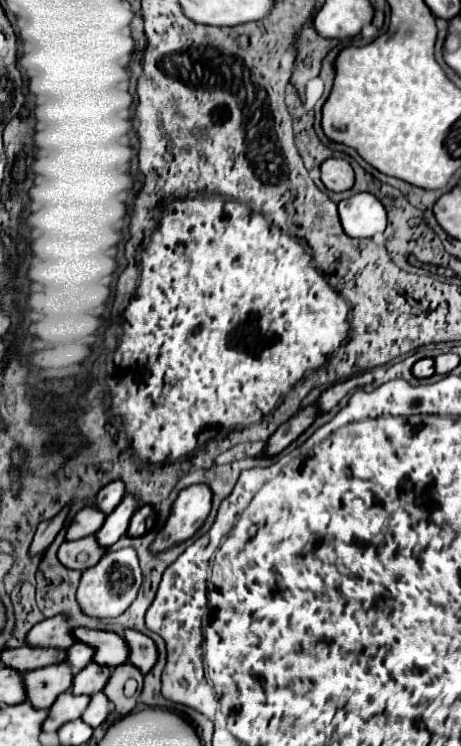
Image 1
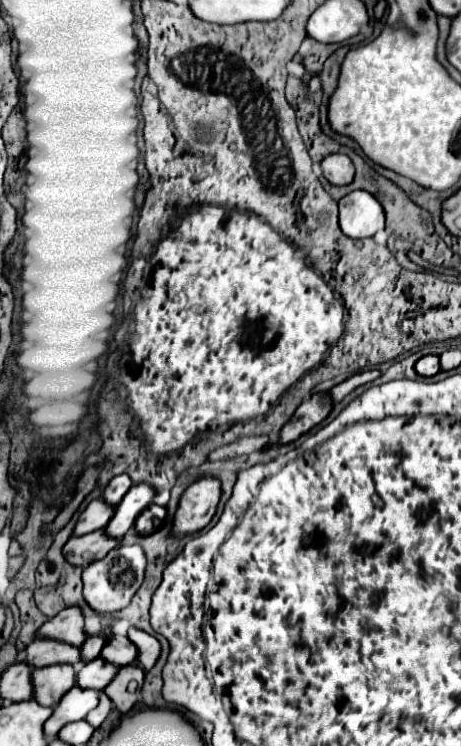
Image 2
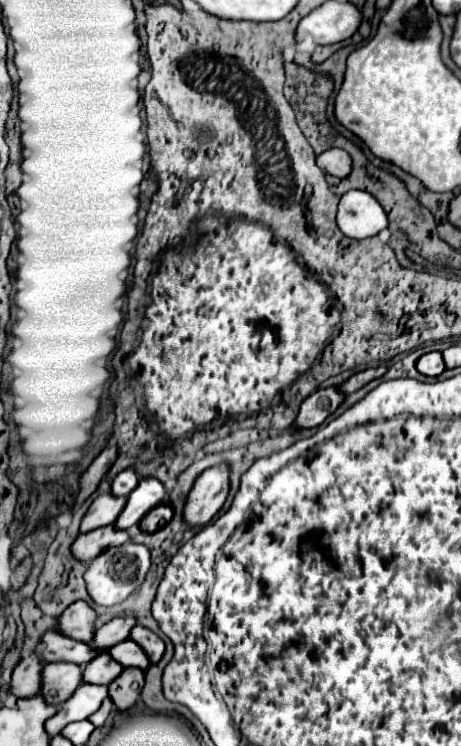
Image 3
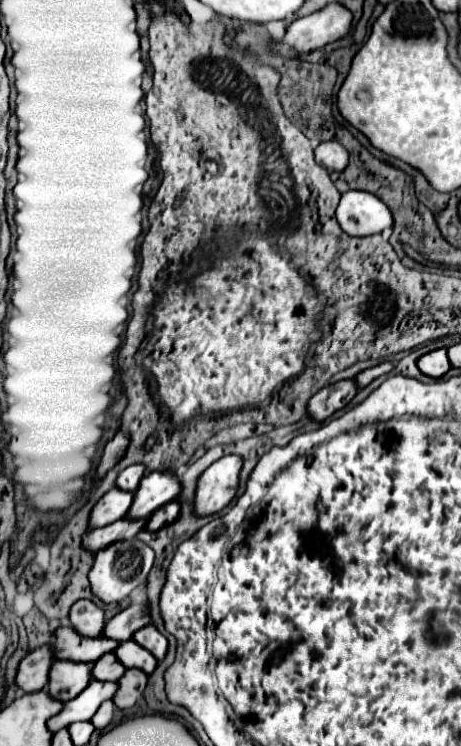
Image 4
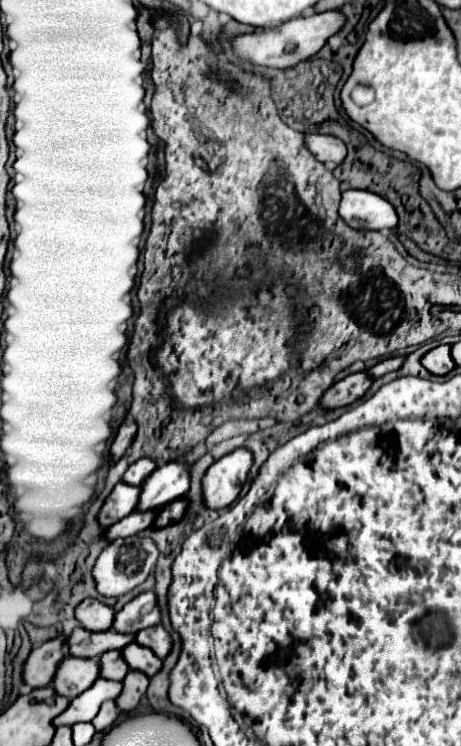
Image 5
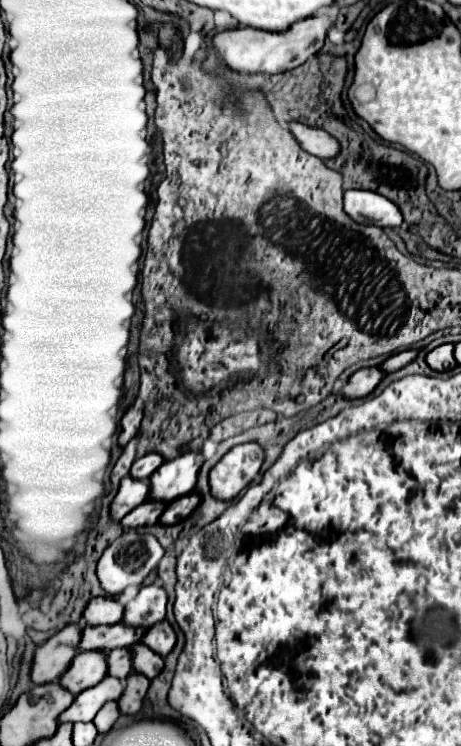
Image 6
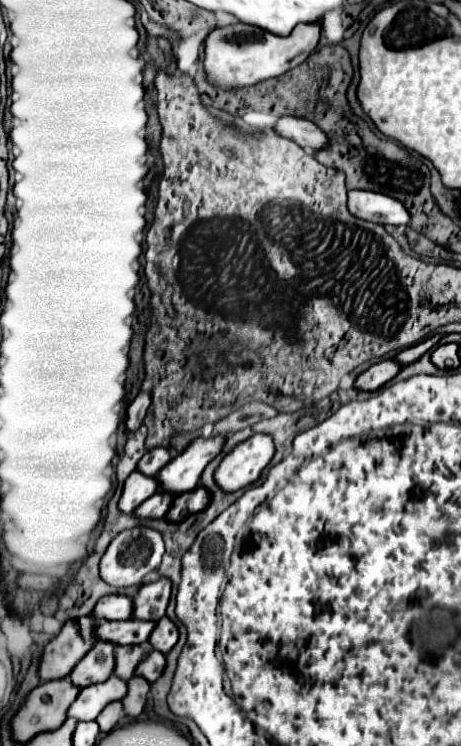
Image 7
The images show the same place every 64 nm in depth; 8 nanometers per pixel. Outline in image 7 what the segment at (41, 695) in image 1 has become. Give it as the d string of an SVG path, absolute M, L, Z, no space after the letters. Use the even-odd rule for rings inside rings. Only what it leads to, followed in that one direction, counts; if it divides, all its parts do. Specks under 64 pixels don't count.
M100 642L80 664L76 664L76 672L68 676L74 684L80 684L80 688L86 688L96 682L104 682L114 674L114 648L116 644L112 642Z

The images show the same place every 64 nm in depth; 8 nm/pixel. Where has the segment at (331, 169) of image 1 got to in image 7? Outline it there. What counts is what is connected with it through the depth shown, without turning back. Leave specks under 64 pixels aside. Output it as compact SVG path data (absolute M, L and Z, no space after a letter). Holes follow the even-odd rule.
M278 116L274 122L274 132L288 140L294 140L304 150L324 148L328 142L324 132L314 122L298 116Z

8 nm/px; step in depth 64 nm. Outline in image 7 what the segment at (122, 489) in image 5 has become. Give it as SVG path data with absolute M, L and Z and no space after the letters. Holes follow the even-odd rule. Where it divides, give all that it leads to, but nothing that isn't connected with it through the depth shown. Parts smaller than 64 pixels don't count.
M134 470L124 482L124 492L118 508L122 512L134 512L144 500L148 500L158 490L160 490L160 482L156 476L144 476L142 472Z

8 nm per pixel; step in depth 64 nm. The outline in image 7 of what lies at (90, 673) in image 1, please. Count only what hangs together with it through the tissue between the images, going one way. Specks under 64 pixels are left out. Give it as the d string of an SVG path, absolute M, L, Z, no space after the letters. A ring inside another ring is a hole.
M138 644L138 646L120 646L116 648L116 676L130 680L134 676L136 666L144 660L144 656L150 652L148 644Z

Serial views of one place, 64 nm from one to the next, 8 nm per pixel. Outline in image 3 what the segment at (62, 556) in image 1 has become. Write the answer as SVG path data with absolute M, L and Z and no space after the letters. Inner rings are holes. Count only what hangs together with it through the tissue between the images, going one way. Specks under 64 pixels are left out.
M110 524L110 526L104 526L104 528L96 528L92 532L80 534L76 538L76 542L72 544L72 550L74 550L74 556L78 560L86 562L86 560L96 558L100 552L104 552L112 546L120 546L128 540L130 540L128 530L118 530L114 524Z

